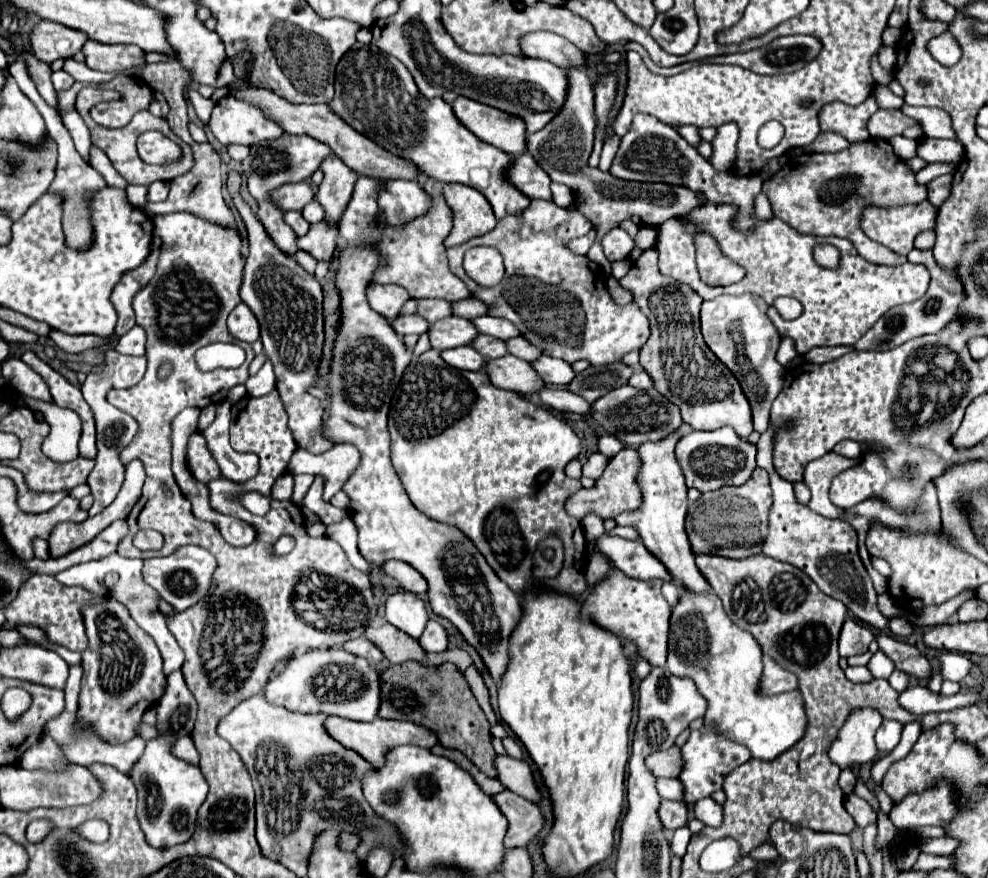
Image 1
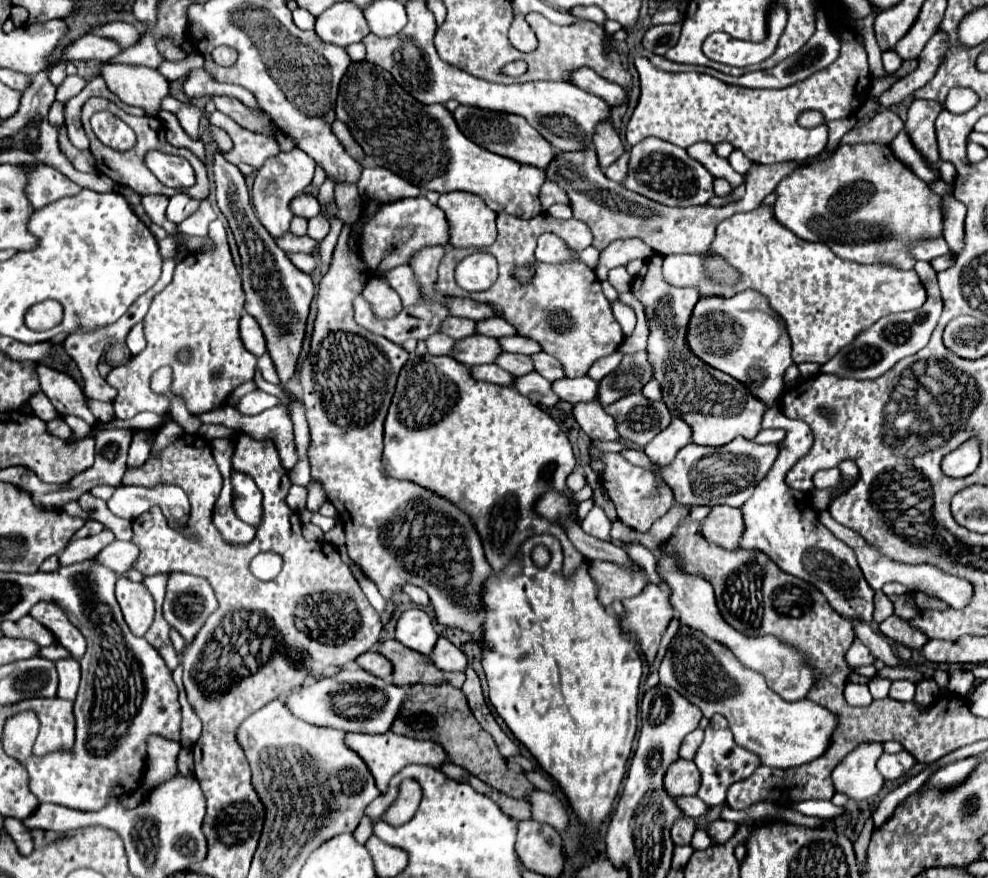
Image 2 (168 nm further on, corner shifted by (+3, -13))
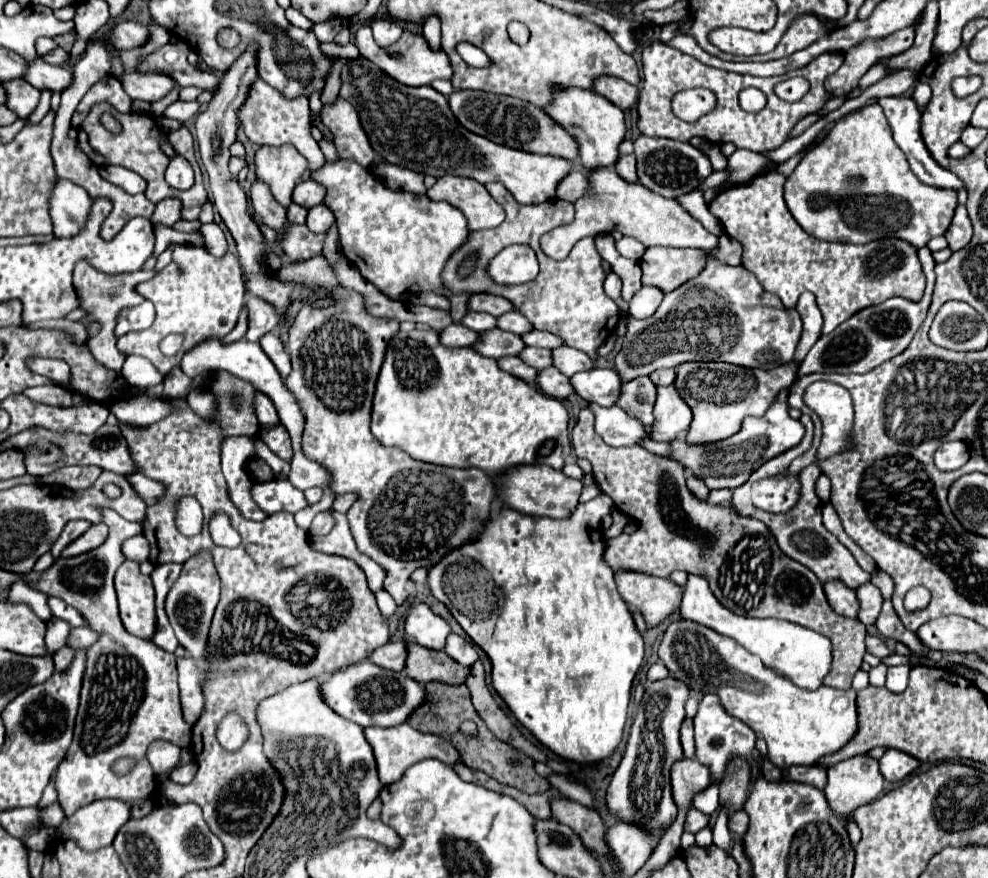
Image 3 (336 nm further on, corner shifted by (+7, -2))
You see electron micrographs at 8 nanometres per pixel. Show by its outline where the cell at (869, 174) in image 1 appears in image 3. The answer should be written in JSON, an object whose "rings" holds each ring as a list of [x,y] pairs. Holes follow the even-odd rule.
{"rings":[[[880,104],[864,106],[834,124],[826,140],[810,150],[796,170],[786,178],[784,200],[794,216],[794,220],[814,238],[830,242],[850,242],[866,244],[874,238],[902,238],[914,248],[922,248],[930,238],[940,236],[950,226],[954,208],[958,204],[954,190],[942,190],[936,186],[926,186],[914,178],[906,156],[892,140],[892,130],[880,108]]]}

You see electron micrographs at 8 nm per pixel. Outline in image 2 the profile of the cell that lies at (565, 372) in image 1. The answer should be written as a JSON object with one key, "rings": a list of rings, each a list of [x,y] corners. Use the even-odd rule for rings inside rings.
{"rings":[[[564,377],[562,381],[554,381],[552,385],[554,385],[554,393],[558,393],[560,399],[572,405],[598,401],[598,381],[590,377],[580,377],[580,379]]]}

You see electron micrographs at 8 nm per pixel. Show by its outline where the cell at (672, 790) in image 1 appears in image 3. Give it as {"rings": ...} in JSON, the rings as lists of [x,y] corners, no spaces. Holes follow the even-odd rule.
{"rings":[[[710,784],[702,794],[694,796],[694,808],[698,808],[704,814],[714,814],[718,810],[718,786]]]}

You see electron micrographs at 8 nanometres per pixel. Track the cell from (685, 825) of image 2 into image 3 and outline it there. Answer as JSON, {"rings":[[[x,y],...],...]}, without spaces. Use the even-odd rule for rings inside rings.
{"rings":[[[690,808],[690,812],[686,814],[684,832],[692,832],[692,834],[696,834],[696,832],[698,832],[698,830],[702,830],[704,826],[708,826],[708,820],[710,820],[710,816],[702,814],[702,812],[700,812],[700,810],[696,810],[696,808]]]}

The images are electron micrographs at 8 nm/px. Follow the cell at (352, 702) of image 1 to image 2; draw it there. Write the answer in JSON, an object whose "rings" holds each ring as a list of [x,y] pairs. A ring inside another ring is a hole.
{"rings":[[[342,669],[336,677],[326,677],[310,687],[292,693],[286,705],[296,717],[322,727],[334,727],[352,733],[388,733],[408,693],[404,687],[386,683],[364,669]]]}

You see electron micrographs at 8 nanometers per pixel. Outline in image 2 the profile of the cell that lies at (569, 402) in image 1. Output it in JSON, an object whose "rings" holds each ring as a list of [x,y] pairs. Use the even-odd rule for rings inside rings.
{"rings":[[[600,403],[574,405],[574,419],[592,441],[618,441],[616,419],[610,417]]]}

